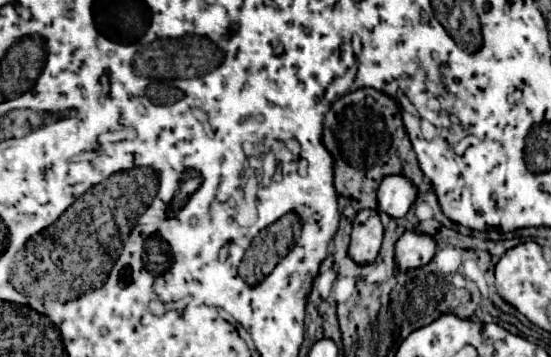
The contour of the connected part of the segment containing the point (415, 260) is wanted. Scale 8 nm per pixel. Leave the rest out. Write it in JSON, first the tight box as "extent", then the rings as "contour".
{"extent":[396,231,436,267],"contour":[[[406,231],[396,243],[398,267],[422,267],[436,253],[436,239],[428,233]]]}

